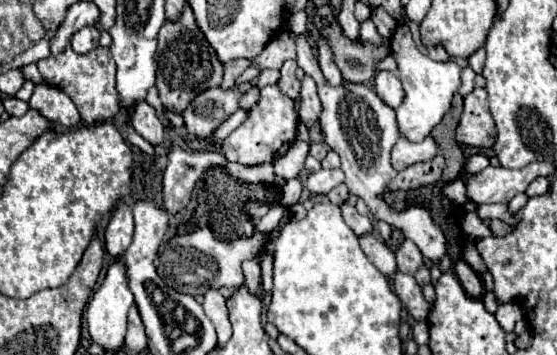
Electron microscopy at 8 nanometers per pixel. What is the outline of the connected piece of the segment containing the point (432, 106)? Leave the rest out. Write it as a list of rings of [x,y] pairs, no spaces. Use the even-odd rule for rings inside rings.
[[[399,24],[393,38],[391,38],[391,56],[397,60],[399,66],[399,80],[405,90],[405,98],[401,106],[397,108],[397,126],[399,132],[409,140],[409,142],[421,142],[427,138],[441,122],[445,112],[451,108],[451,98],[459,88],[459,74],[461,68],[455,62],[437,62],[425,56],[413,42],[411,30],[407,24]]]

